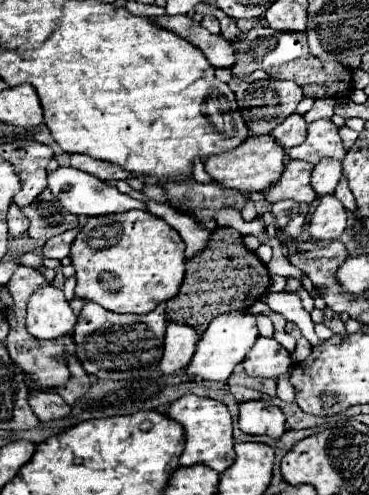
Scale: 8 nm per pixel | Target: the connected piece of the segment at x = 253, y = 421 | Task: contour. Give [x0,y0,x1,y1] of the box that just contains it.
[240,402,284,438]

